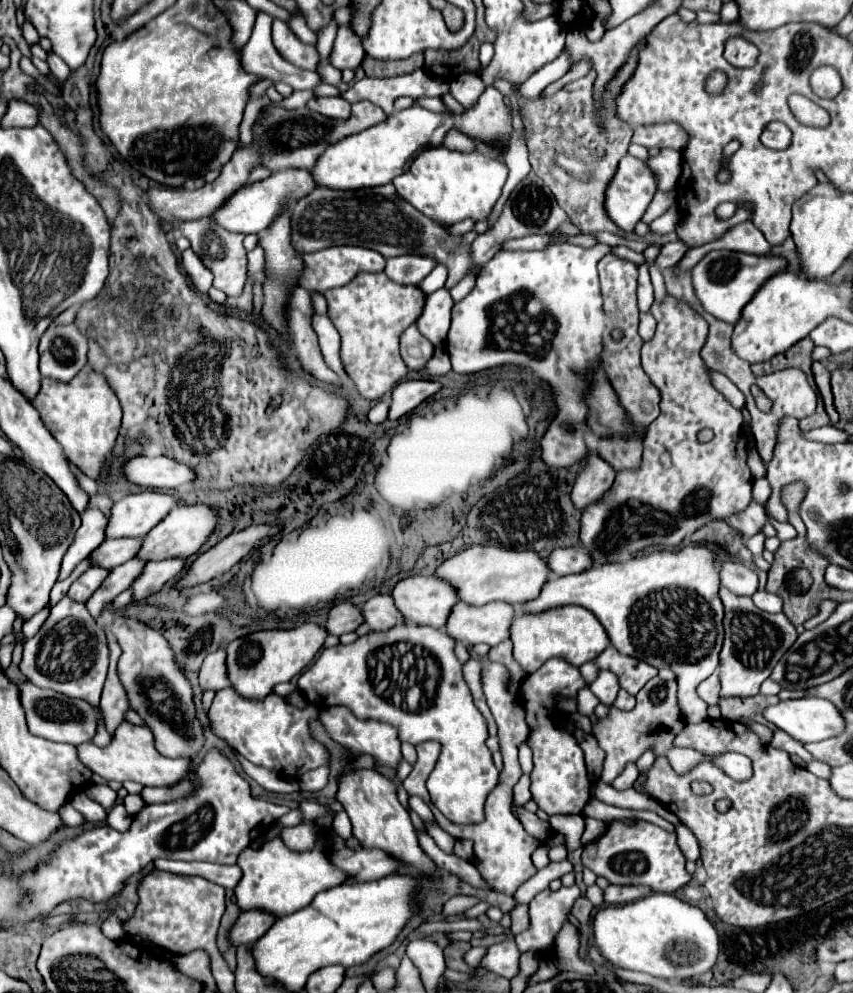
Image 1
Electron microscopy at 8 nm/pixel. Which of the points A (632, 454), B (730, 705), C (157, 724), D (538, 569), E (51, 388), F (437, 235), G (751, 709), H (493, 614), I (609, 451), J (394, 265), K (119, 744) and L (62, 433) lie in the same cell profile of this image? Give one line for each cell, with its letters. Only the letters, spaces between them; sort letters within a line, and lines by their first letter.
A I
B G
C
D
E L
F
H
J
K

